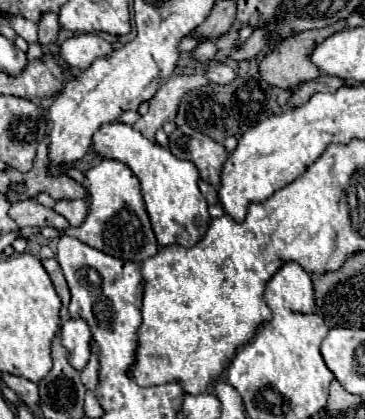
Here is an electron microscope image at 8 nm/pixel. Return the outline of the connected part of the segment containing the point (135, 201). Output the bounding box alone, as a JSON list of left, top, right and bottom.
[64,158,158,264]

